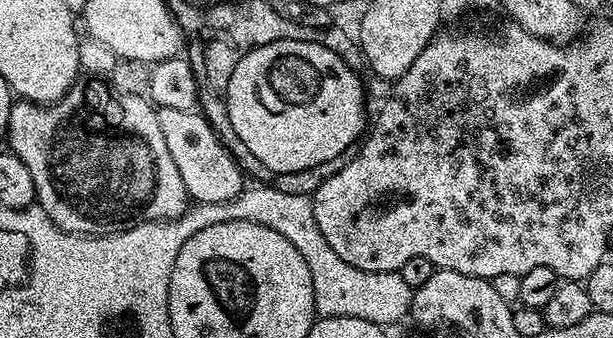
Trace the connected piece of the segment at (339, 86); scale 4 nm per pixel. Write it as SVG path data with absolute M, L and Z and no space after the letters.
M278 40L274 44L266 44L248 53L248 55L237 64L237 70L231 75L226 94L229 121L233 124L233 130L237 134L237 138L241 138L241 142L245 142L245 146L249 146L249 150L253 150L253 154L257 154L257 158L261 158L261 162L265 162L268 173L286 174L289 172L300 172L306 168L312 168L313 166L321 166L333 158L343 156L344 153L346 153L346 148L349 147L359 135L361 135L360 137L364 135L363 84L359 81L359 75L360 73L356 71L356 69L350 68L341 57L337 54L333 54L331 50L320 44L301 42L300 40Z

